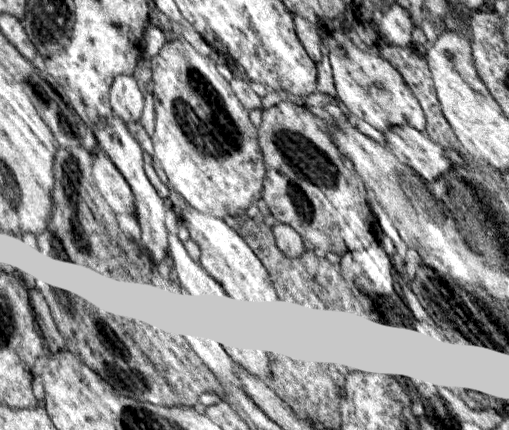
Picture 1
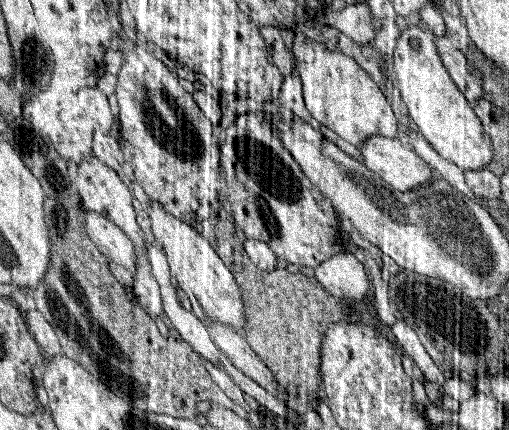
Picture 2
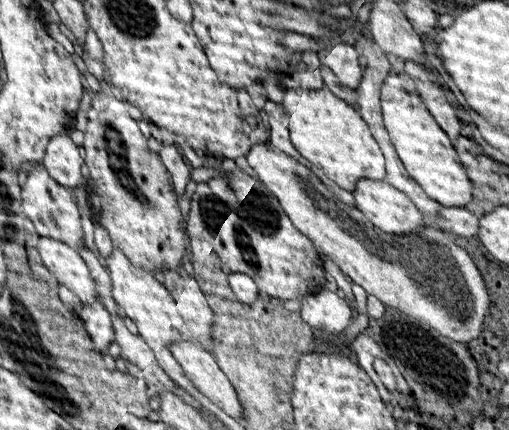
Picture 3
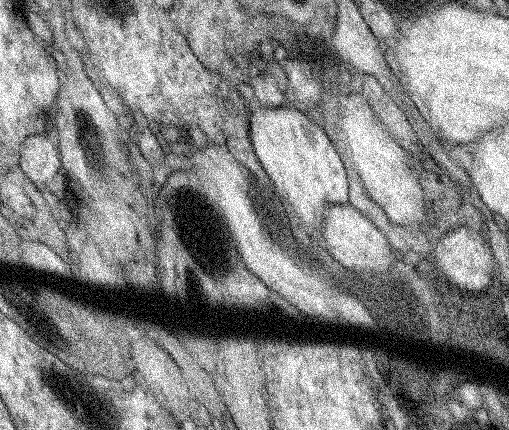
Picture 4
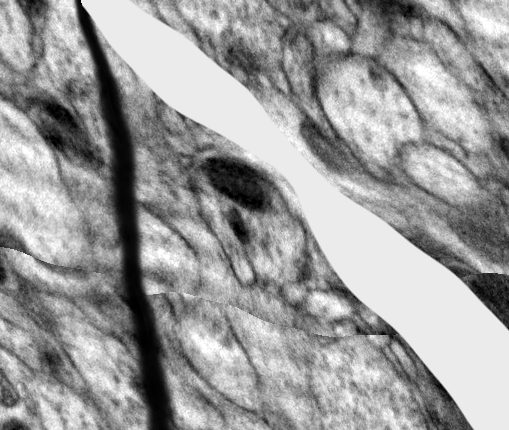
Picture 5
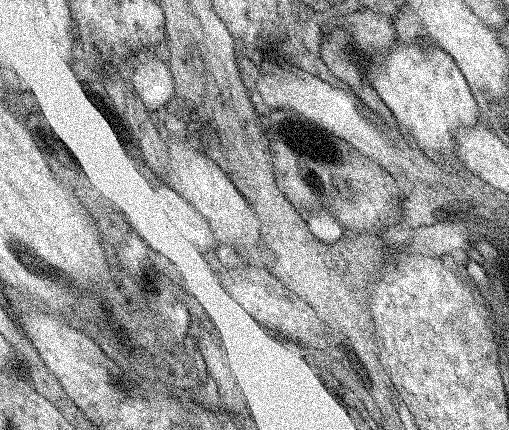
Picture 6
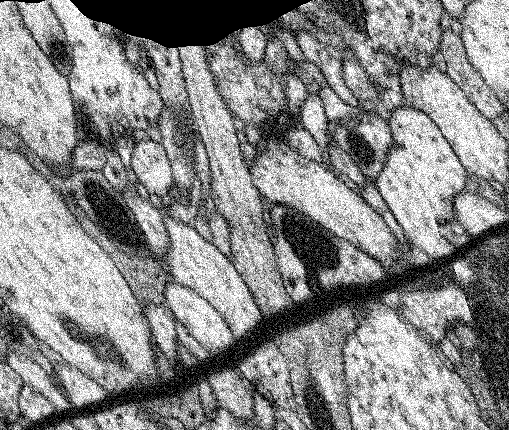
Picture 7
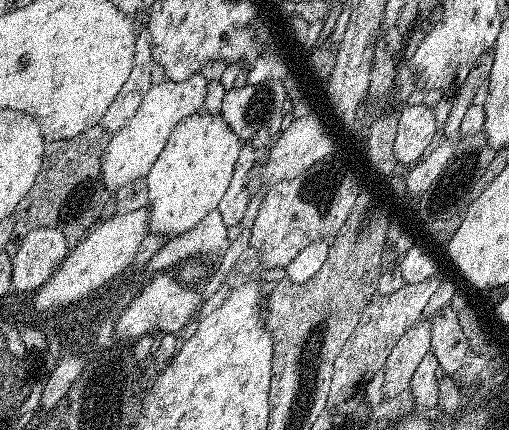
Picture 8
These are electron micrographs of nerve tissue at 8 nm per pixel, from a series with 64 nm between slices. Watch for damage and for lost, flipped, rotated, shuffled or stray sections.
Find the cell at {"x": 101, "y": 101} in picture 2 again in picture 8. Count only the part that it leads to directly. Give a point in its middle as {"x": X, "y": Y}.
{"x": 414, "y": 131}

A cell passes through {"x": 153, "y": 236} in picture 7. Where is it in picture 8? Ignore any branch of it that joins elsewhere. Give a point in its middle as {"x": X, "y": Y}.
{"x": 428, "y": 168}

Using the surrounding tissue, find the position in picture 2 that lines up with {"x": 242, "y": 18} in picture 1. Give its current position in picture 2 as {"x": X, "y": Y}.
{"x": 207, "y": 33}

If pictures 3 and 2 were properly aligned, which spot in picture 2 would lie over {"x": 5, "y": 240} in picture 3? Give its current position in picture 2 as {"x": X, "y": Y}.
{"x": 54, "y": 220}

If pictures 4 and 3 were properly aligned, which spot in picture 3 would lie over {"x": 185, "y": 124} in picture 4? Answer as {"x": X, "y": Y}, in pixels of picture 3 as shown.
{"x": 204, "y": 137}

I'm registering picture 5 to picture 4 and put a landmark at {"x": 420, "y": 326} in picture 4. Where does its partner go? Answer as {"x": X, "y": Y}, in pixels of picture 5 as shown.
{"x": 508, "y": 244}

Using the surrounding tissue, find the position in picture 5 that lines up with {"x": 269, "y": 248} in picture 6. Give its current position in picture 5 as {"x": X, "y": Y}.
{"x": 195, "y": 274}

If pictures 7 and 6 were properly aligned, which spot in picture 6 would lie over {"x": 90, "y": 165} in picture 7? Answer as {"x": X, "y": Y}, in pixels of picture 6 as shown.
{"x": 90, "y": 78}

